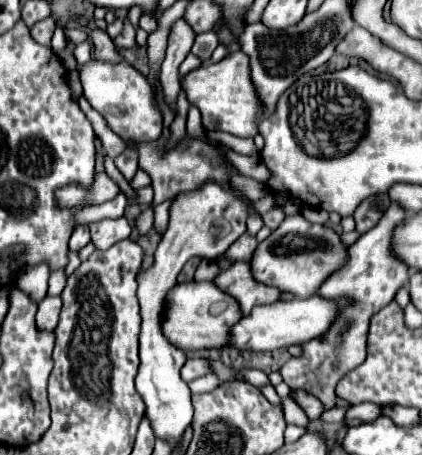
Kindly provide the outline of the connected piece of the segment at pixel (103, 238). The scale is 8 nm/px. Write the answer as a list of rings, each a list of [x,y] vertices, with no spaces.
[[[100,220],[96,224],[90,224],[90,232],[92,232],[92,240],[96,244],[98,250],[106,250],[110,246],[114,246],[114,242],[126,240],[132,232],[130,224],[124,220]]]

